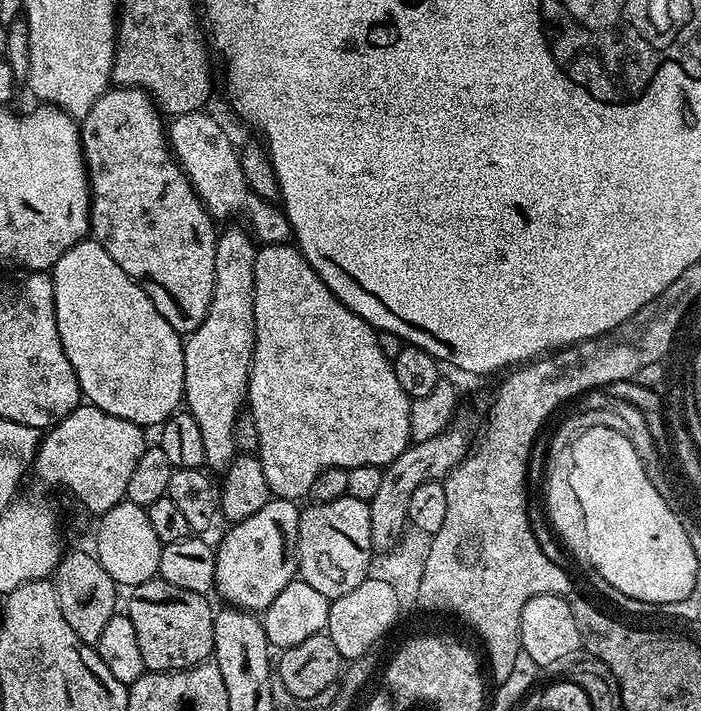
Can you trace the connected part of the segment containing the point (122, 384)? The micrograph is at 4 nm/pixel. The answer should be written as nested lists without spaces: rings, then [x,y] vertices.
[[[79,240],[50,270],[54,286],[54,306],[58,322],[58,338],[62,338],[62,350],[74,366],[74,374],[80,383],[83,399],[114,418],[126,418],[141,426],[159,426],[181,407],[184,399],[184,346],[181,333],[174,331],[170,322],[158,314],[154,302],[106,254],[96,240]]]

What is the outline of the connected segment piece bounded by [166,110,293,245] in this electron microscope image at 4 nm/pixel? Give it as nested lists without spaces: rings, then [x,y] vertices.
[[[208,110],[171,117],[166,128],[169,145],[176,163],[188,175],[192,189],[200,195],[213,221],[228,220],[232,215],[244,215],[247,227],[261,245],[286,244],[293,239],[292,227],[283,207],[260,200],[248,188],[240,173],[238,144],[228,137],[228,132],[208,113]]]

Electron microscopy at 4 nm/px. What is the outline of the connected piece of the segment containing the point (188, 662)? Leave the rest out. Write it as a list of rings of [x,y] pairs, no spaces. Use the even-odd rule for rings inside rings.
[[[153,578],[131,589],[128,595],[126,614],[138,637],[138,650],[142,650],[142,662],[150,672],[181,672],[203,664],[212,656],[214,646],[214,608],[208,605],[209,597],[199,592],[182,590],[182,586],[170,586],[170,582]]]

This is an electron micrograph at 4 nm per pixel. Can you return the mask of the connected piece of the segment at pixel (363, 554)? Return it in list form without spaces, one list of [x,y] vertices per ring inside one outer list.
[[[347,495],[334,502],[312,502],[309,505],[308,509],[305,507],[301,511],[298,522],[298,576],[331,602],[342,594],[350,594],[354,586],[369,579],[368,567],[372,564],[374,553],[368,501]]]

